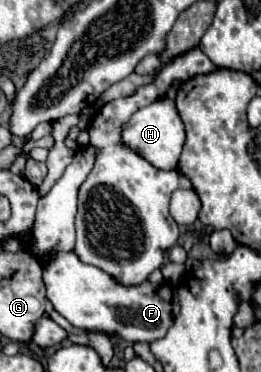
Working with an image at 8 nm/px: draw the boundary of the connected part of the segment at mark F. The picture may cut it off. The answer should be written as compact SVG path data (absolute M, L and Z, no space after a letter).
M62 251L50 257L50 261L44 265L44 283L46 295L54 309L64 315L74 327L114 333L130 343L152 343L156 339L162 339L178 317L178 293L176 285L172 285L170 281L154 285L146 279L140 285L126 287L106 271L82 263L78 255L74 255L74 251Z

